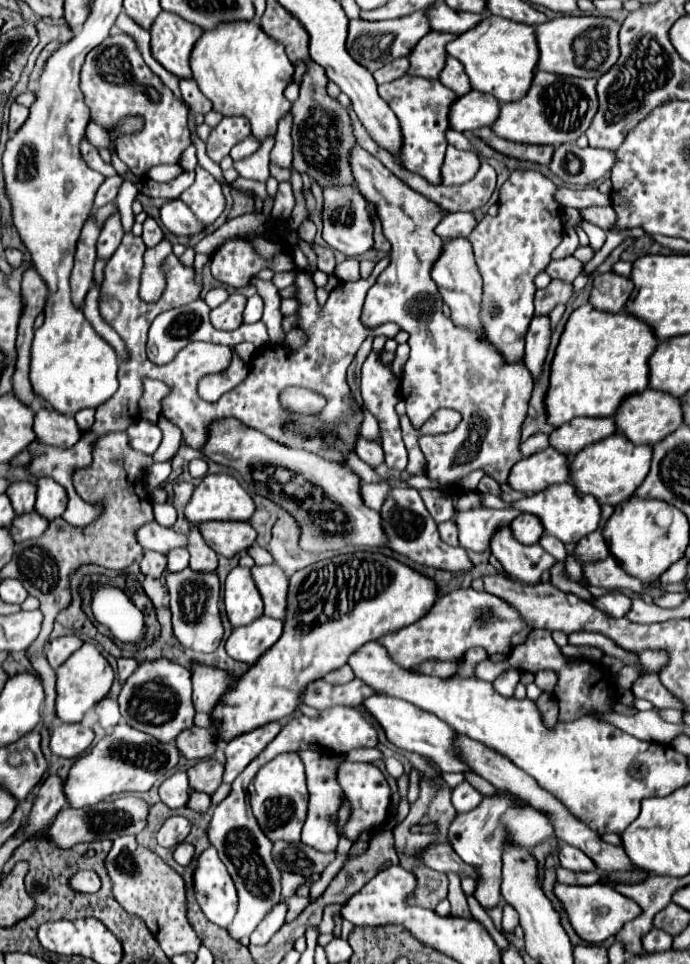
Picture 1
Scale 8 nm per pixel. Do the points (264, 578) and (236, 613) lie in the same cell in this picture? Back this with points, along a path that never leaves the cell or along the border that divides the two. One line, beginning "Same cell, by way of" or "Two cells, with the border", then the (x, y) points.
Two cells, with the border (250, 569), (253, 581), (255, 581), (255, 585), (257, 586), (257, 589), (259, 590), (261, 597), (263, 598), (264, 614)

